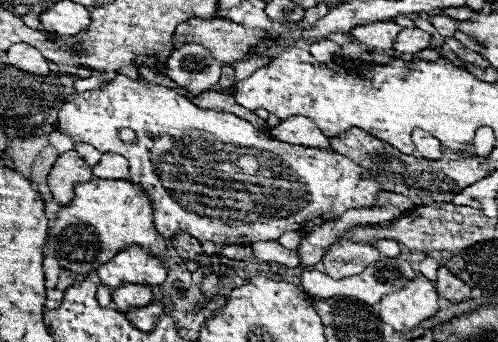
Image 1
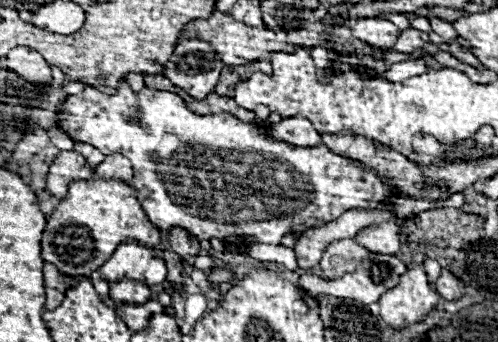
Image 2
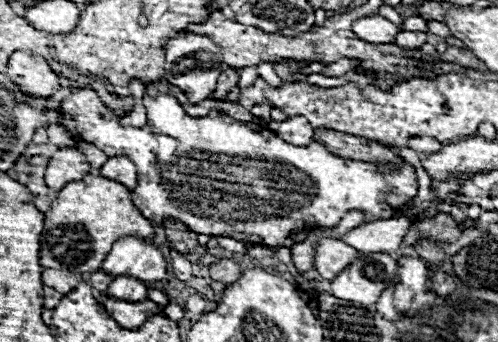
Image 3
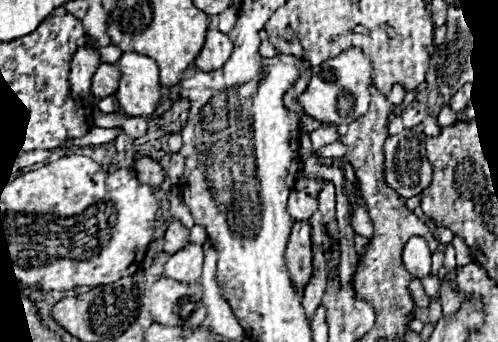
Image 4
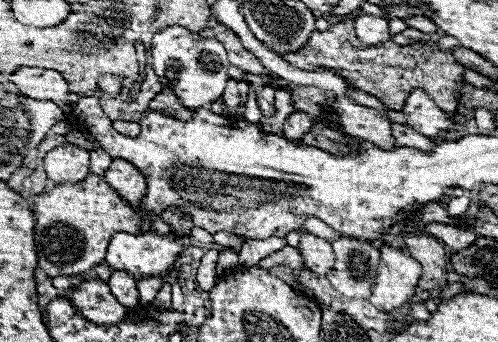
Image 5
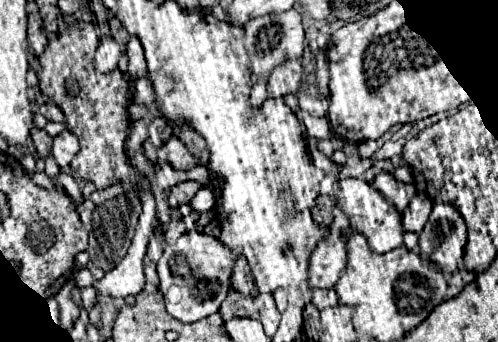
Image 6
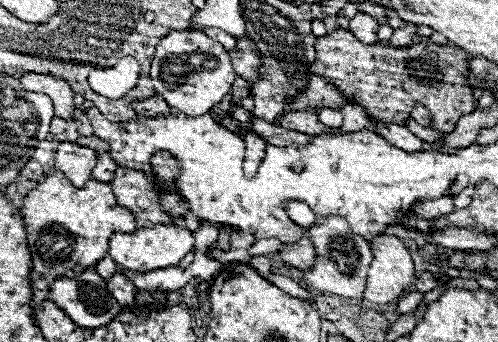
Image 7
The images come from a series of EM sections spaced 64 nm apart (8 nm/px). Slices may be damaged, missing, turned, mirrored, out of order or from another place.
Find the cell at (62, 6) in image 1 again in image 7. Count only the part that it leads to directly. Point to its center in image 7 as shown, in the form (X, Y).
(32, 7)

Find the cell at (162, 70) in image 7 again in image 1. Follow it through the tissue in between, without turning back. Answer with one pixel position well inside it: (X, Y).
(193, 67)

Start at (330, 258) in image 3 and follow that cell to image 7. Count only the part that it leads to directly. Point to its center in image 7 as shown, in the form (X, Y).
(301, 255)

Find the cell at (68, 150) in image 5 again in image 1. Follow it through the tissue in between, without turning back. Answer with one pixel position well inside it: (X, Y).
(71, 169)

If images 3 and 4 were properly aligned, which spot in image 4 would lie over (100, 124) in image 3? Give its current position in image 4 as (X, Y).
(257, 15)

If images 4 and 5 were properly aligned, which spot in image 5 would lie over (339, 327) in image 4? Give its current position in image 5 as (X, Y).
(422, 123)

